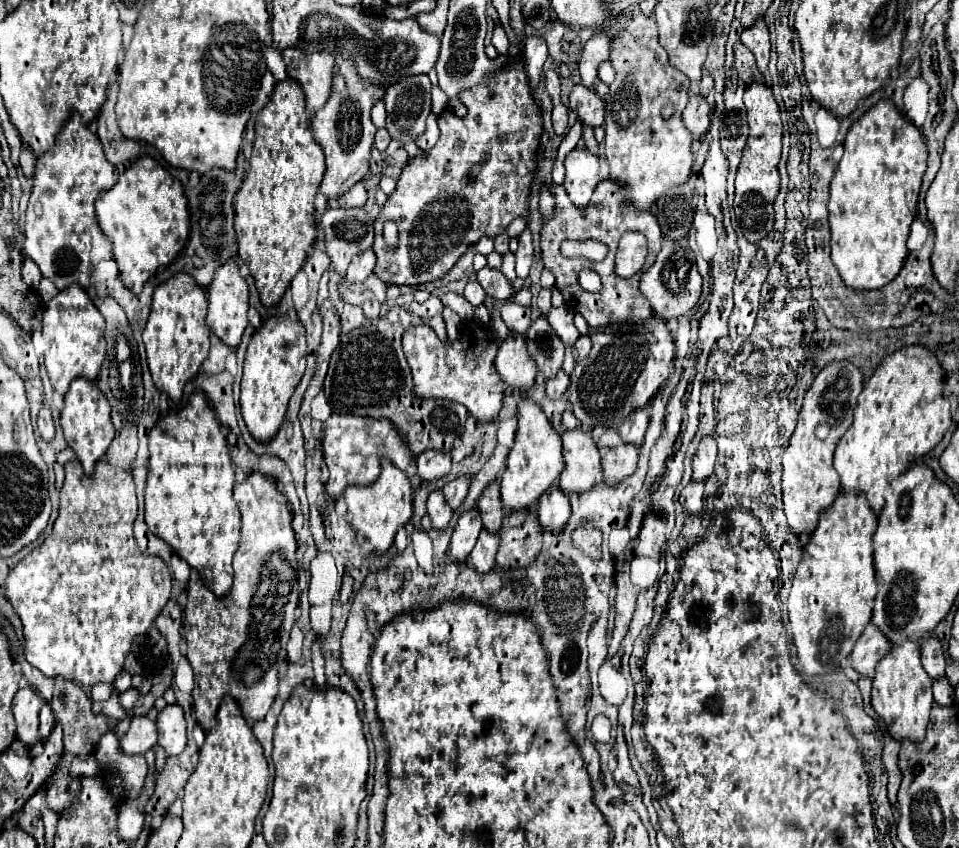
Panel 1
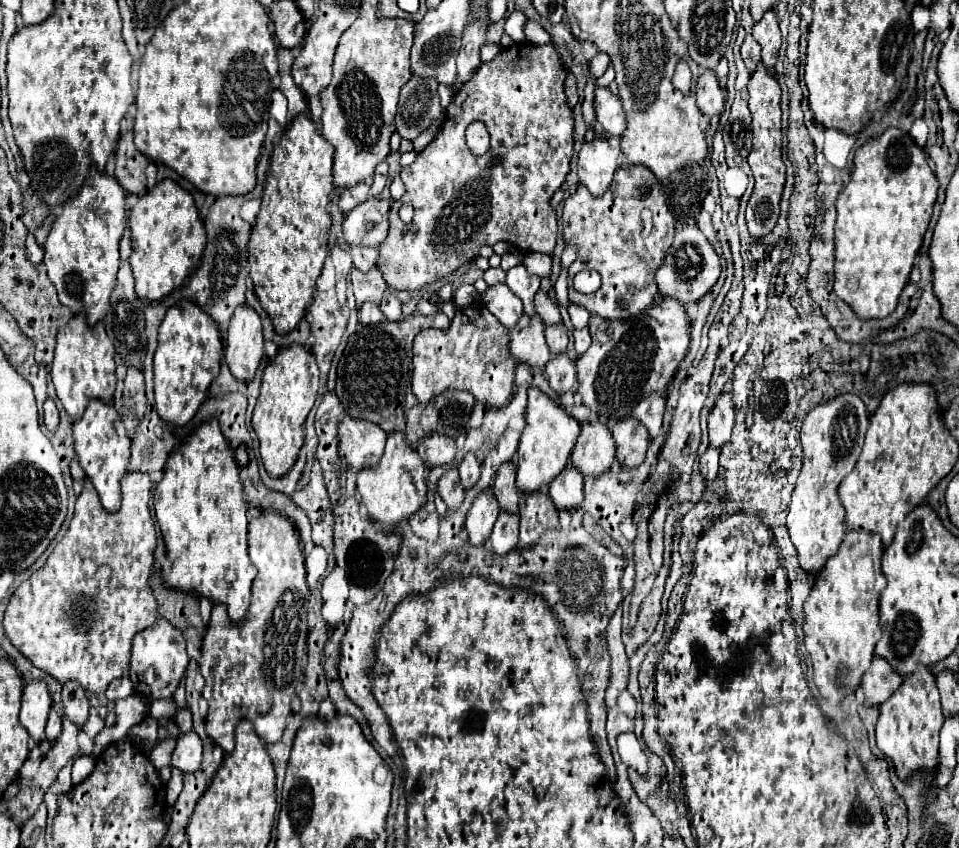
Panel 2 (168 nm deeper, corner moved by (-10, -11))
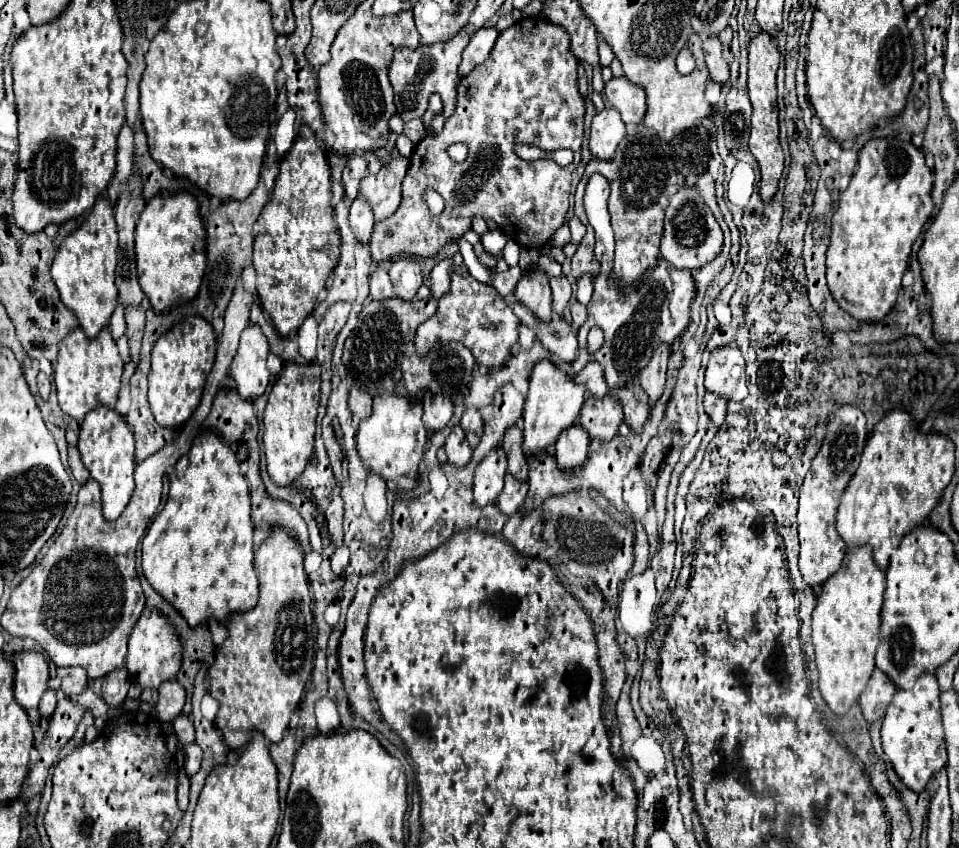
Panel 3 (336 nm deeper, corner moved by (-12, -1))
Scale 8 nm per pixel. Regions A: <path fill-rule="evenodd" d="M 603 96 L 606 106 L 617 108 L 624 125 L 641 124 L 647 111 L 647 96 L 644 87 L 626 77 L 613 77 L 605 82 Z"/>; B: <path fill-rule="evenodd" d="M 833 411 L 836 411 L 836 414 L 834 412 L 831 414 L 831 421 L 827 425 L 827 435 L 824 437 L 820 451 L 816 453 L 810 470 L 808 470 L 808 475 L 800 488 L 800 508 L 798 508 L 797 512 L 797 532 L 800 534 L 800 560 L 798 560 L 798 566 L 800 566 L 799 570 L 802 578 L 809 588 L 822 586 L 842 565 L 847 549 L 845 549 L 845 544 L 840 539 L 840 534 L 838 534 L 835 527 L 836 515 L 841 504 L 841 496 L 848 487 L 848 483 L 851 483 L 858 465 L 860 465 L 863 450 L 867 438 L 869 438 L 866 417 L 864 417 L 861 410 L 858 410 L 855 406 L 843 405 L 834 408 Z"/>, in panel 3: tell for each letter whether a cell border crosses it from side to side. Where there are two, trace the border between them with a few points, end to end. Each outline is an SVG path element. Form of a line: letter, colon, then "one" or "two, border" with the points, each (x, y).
A: one
B: one

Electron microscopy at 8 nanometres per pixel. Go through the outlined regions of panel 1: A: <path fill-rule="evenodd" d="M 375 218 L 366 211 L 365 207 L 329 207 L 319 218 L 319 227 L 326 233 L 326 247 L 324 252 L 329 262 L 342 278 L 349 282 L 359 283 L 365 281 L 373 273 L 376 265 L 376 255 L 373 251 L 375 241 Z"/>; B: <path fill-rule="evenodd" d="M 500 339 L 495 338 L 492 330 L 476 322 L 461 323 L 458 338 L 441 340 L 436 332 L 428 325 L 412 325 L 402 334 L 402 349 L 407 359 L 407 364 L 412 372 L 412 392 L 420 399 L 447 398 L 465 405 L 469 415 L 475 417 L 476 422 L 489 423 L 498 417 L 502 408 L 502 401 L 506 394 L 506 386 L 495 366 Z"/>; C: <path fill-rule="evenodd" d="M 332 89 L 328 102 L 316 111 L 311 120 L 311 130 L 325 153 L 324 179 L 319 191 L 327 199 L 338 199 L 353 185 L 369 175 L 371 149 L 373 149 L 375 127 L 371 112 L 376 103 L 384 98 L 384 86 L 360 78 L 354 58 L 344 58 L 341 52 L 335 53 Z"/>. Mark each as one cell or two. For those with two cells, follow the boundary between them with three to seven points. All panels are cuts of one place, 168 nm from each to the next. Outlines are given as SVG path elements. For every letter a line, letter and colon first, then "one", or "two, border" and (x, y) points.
A: two, border (372, 248), (369, 247), (358, 253), (347, 264), (345, 277)
B: one
C: one

